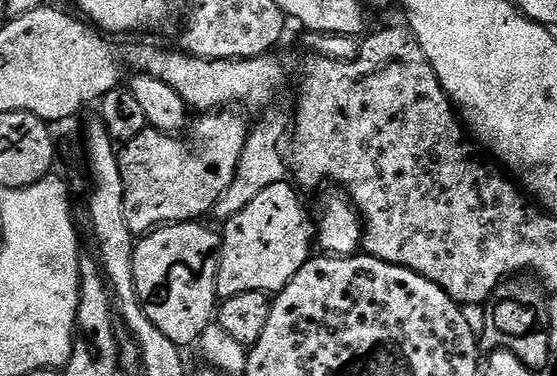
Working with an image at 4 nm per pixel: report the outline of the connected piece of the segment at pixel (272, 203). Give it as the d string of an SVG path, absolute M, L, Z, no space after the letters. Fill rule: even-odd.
M283 182L268 186L268 190L260 190L260 195L253 202L248 202L240 214L225 221L221 229L222 254L218 257L218 295L225 298L244 294L245 292L265 292L277 294L302 267L311 259L310 244L315 243L316 232L312 227L312 216L306 213L302 205L299 189L293 183Z

